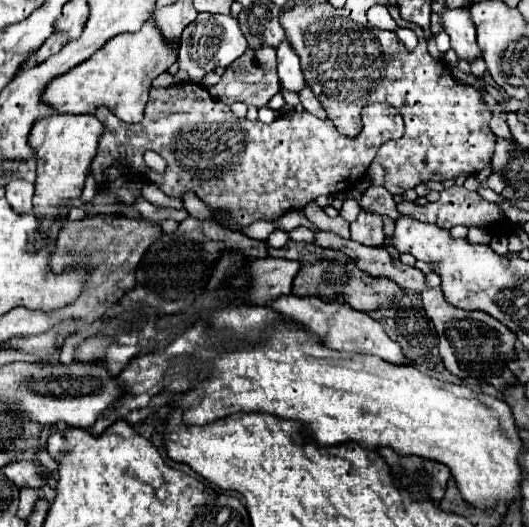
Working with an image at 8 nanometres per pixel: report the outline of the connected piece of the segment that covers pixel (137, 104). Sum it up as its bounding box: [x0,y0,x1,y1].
[43,21,177,123]

